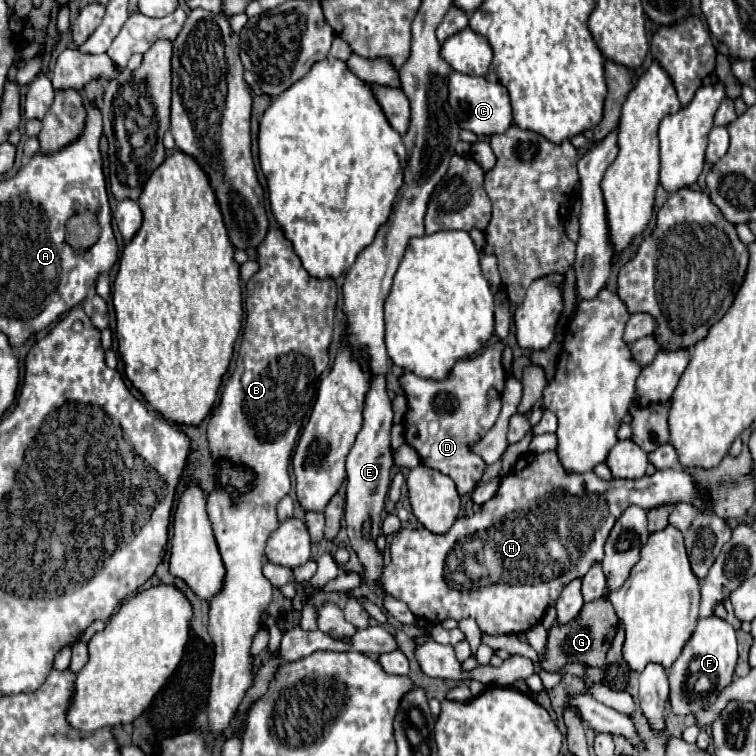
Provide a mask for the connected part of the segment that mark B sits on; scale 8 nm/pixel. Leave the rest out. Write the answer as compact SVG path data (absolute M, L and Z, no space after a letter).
M269 229L257 253L259 253L261 269L259 273L253 275L253 279L247 281L247 291L245 291L247 319L245 319L235 371L227 379L227 385L221 393L219 409L213 411L207 423L207 439L209 439L209 451L213 461L215 463L229 461L231 465L247 467L253 471L251 491L239 493L237 489L223 485L221 481L215 481L215 489L207 495L207 513L213 523L215 541L219 545L219 553L225 565L223 587L215 597L209 599L209 625L207 625L207 631L213 639L213 649L215 649L209 701L207 701L207 719L209 719L211 733L215 737L221 737L229 729L247 689L253 685L255 661L251 655L251 643L261 629L261 615L263 611L267 611L271 603L271 591L273 591L273 585L261 573L265 541L269 533L273 533L273 529L277 529L279 525L275 507L277 507L277 501L285 497L291 489L291 479L289 479L291 453L293 453L299 429L303 427L303 419L313 405L319 377L329 367L329 343L333 337L333 319L335 319L335 305L337 305L335 281L331 277L327 279L311 277L301 265L301 259L295 255L293 245L283 235L283 231Z

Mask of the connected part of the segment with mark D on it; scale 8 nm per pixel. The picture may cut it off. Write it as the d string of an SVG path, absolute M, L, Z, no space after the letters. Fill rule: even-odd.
M497 341L485 347L485 351L473 359L457 361L443 381L421 379L413 373L405 373L401 377L401 387L409 399L409 411L405 415L405 439L427 467L437 469L455 481L459 495L471 493L485 471L485 461L473 453L471 447L483 439L501 411L499 389L505 385L505 371L501 365L503 347L505 345ZM491 389L497 391L497 397L493 399L489 395Z

